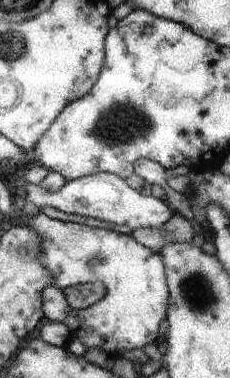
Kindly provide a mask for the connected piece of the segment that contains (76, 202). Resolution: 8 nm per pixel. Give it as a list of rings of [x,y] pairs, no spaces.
[[[99,172],[95,175],[85,176],[78,180],[66,181],[58,192],[46,192],[40,185],[22,182],[26,190],[26,202],[32,202],[36,208],[54,208],[66,214],[78,214],[88,218],[100,218],[114,224],[124,224],[130,230],[137,227],[160,228],[172,215],[171,207],[165,199],[161,199],[158,192],[144,195],[132,188],[126,179],[112,173]]]

